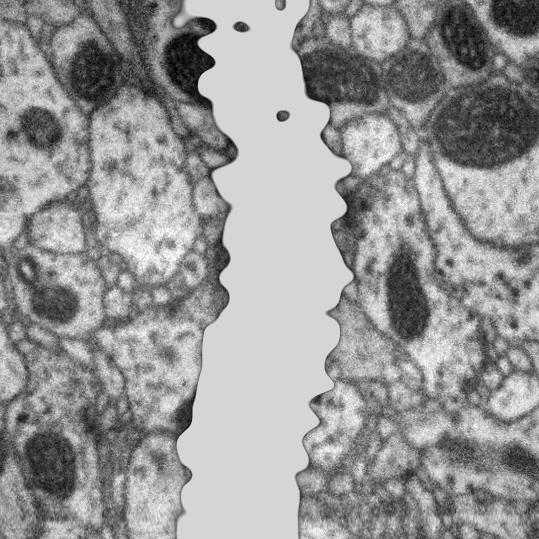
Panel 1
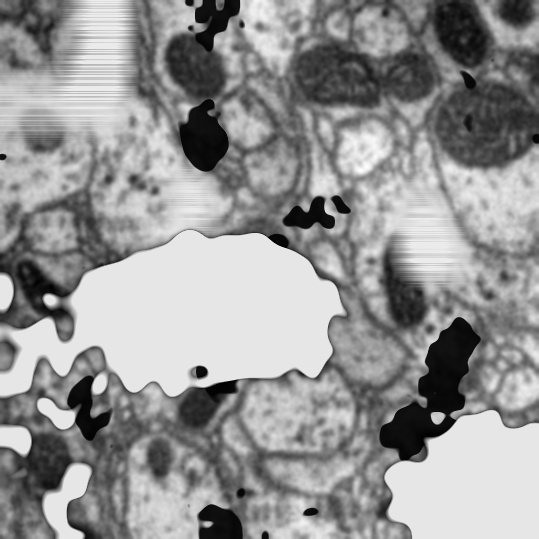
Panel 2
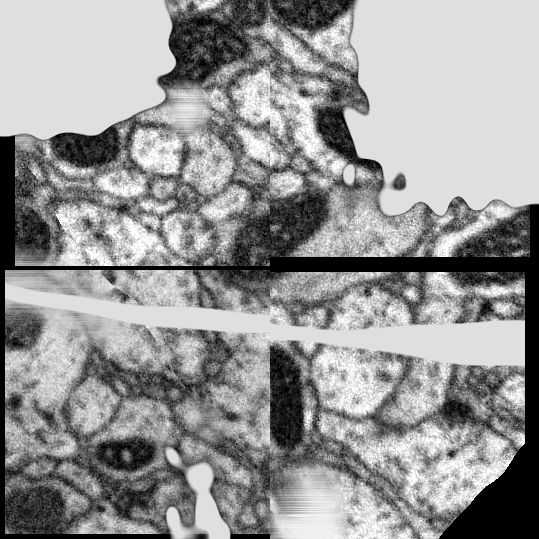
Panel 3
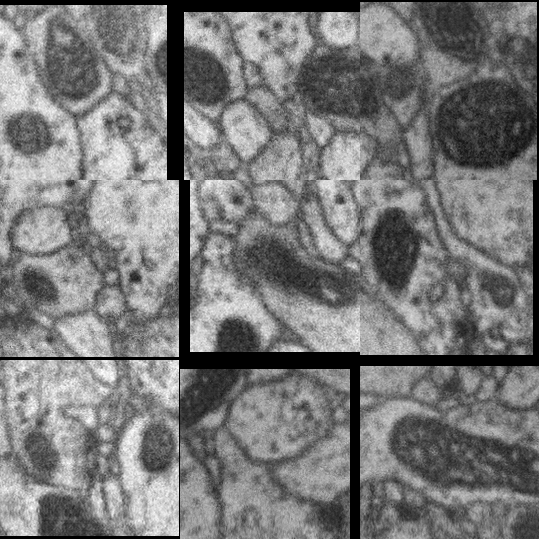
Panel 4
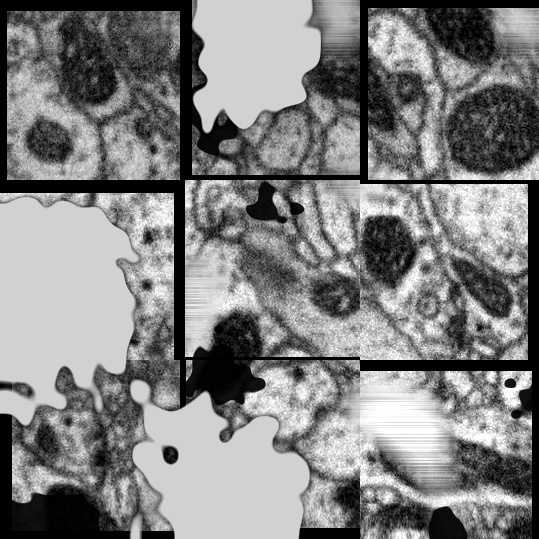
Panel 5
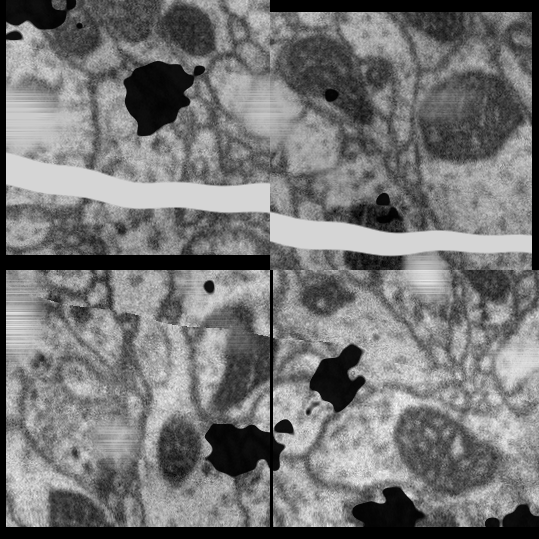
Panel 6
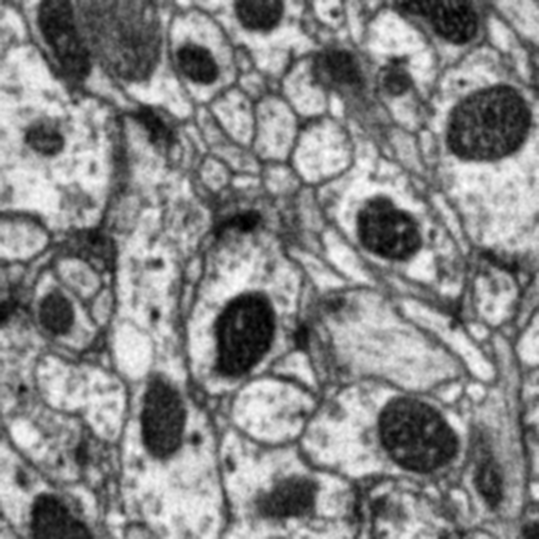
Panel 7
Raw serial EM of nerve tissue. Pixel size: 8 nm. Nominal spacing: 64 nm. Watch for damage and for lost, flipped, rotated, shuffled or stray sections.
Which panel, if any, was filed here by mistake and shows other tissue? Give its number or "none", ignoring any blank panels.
none

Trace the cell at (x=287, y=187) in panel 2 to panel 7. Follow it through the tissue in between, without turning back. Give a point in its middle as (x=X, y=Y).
(x=278, y=125)

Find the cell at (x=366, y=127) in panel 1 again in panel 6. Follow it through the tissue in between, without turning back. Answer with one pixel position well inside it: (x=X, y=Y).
(x=314, y=146)

